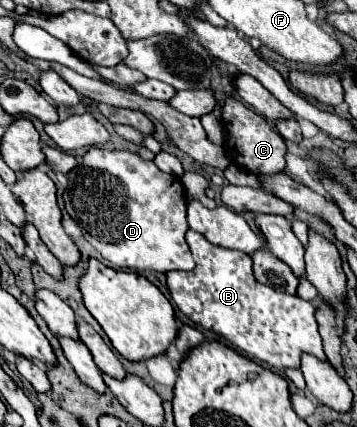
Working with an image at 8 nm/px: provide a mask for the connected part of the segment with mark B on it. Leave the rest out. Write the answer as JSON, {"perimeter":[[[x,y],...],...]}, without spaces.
{"perimeter":[[[195,230],[187,232],[187,244],[193,252],[195,268],[191,272],[169,272],[167,286],[179,310],[193,324],[215,332],[235,350],[277,372],[299,368],[305,350],[325,358],[311,302],[261,286],[253,278],[251,256],[241,250],[215,246]]]}

